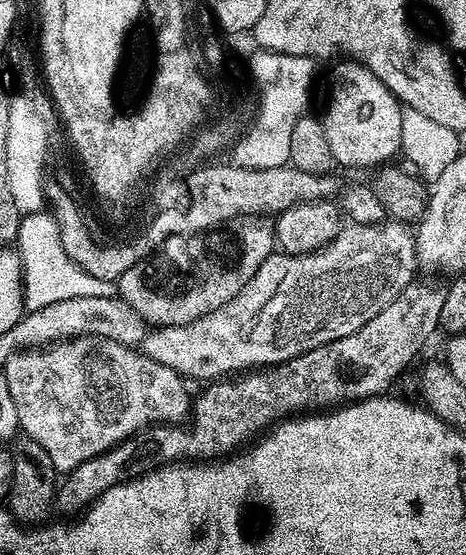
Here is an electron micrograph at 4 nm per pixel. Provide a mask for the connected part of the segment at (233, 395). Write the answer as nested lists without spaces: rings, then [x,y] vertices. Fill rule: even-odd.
[[[412,280],[406,288],[398,294],[393,300],[393,304],[385,304],[385,308],[381,308],[381,312],[377,312],[377,316],[373,316],[373,320],[369,320],[369,324],[361,324],[361,328],[357,328],[357,332],[353,332],[349,336],[341,336],[341,340],[333,340],[329,344],[321,344],[317,348],[313,348],[309,352],[301,352],[301,356],[293,356],[284,362],[278,362],[276,366],[268,366],[266,368],[256,369],[254,372],[248,373],[246,376],[224,376],[218,380],[212,381],[208,390],[203,390],[193,398],[193,405],[189,415],[189,421],[183,424],[160,424],[152,426],[138,434],[133,438],[127,438],[120,446],[113,447],[112,450],[106,450],[101,456],[95,456],[93,460],[85,460],[85,464],[81,464],[77,469],[70,471],[66,475],[67,478],[58,483],[57,486],[57,506],[64,510],[65,513],[71,514],[67,516],[75,516],[87,509],[91,503],[106,492],[109,488],[113,488],[122,482],[128,482],[130,478],[139,478],[143,474],[161,466],[174,466],[176,464],[186,463],[188,460],[195,462],[210,462],[212,460],[223,460],[228,456],[234,455],[236,452],[242,451],[252,440],[258,439],[268,428],[292,417],[302,415],[304,412],[319,412],[324,408],[338,408],[344,404],[353,402],[363,402],[367,398],[378,398],[386,395],[387,390],[399,377],[403,374],[403,369],[418,356],[423,350],[423,345],[434,336],[435,330],[440,329],[439,321],[441,320],[441,308],[445,304],[445,296],[447,295],[447,286],[441,284],[438,286],[435,282],[419,282],[420,280]]]

